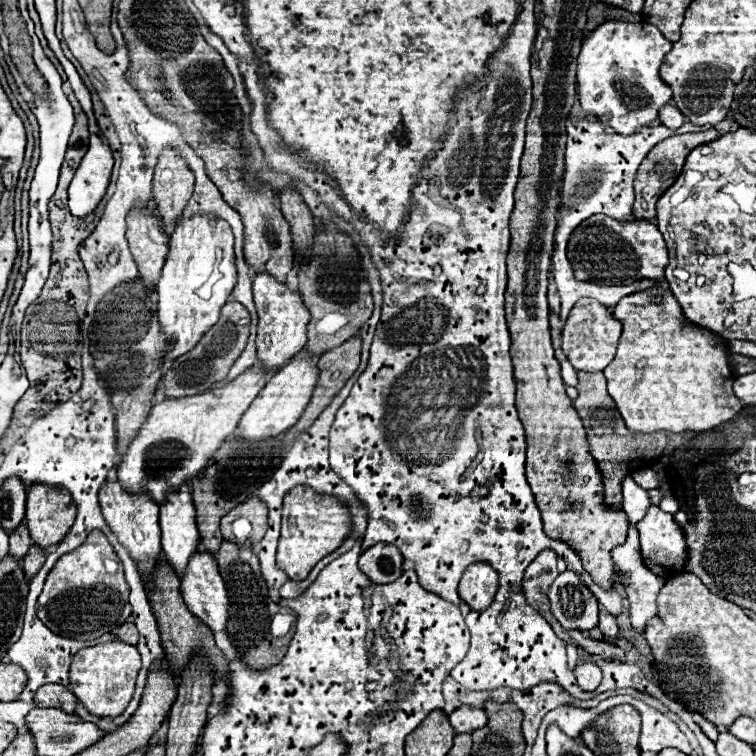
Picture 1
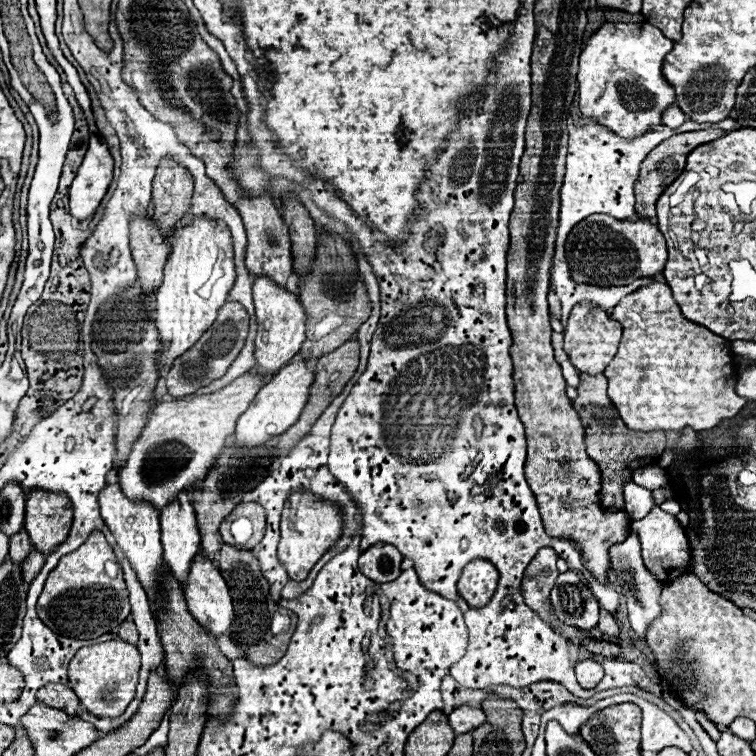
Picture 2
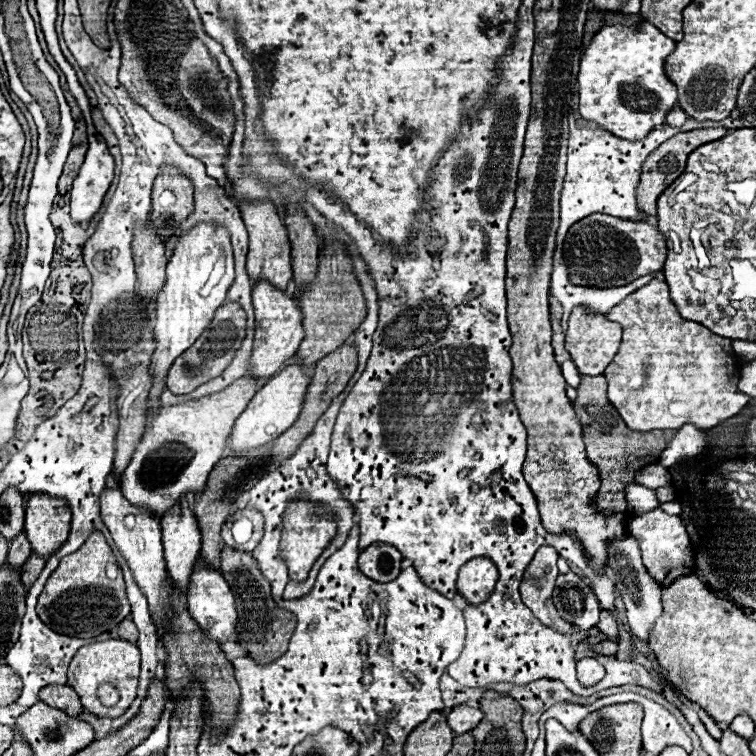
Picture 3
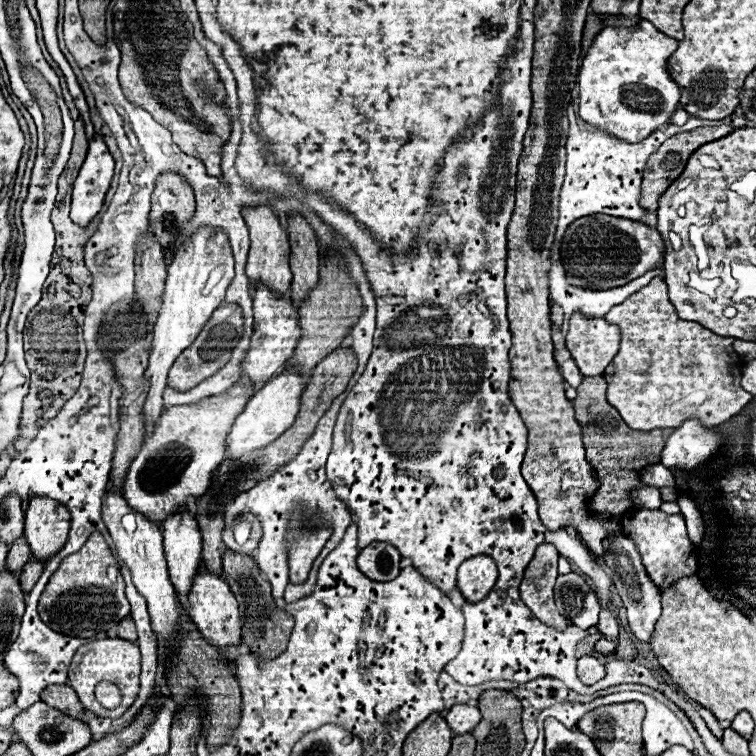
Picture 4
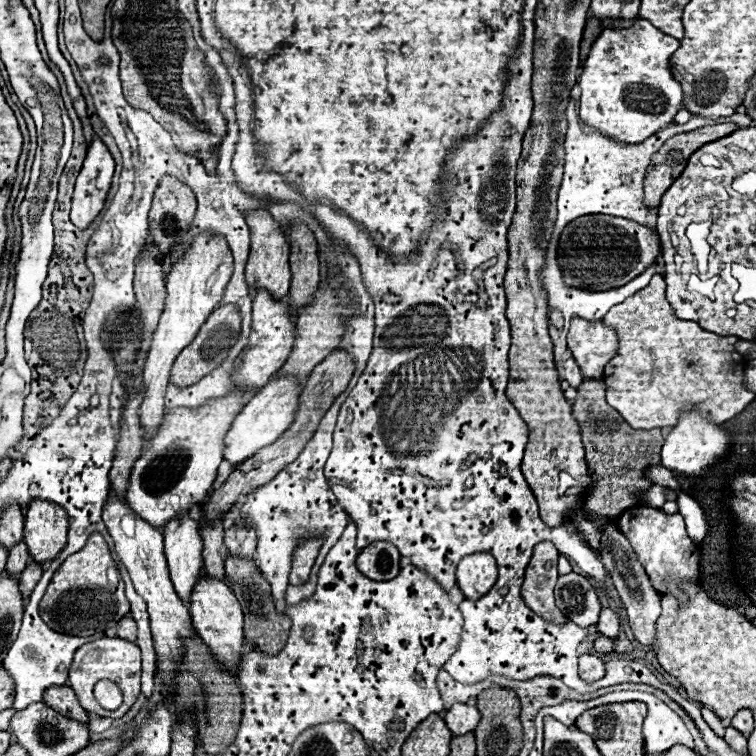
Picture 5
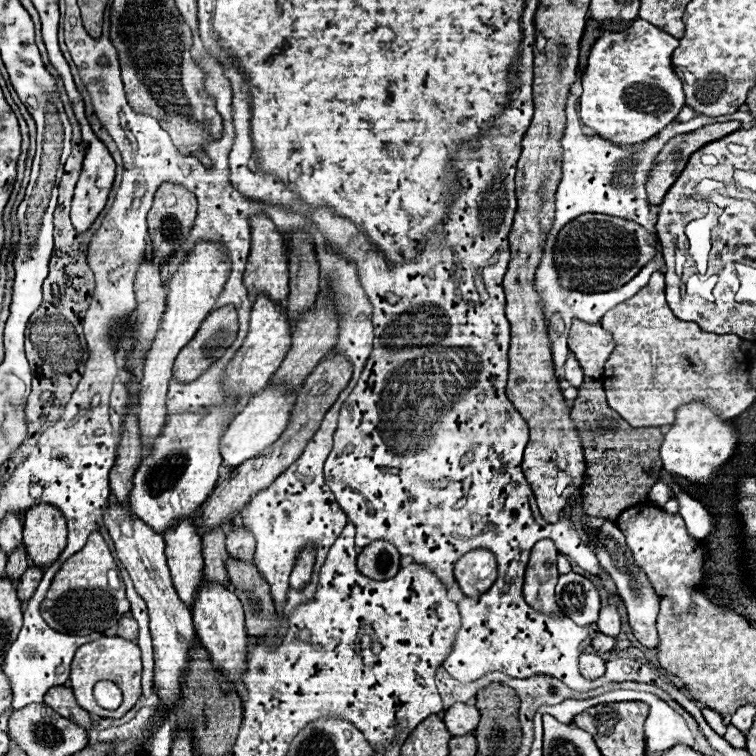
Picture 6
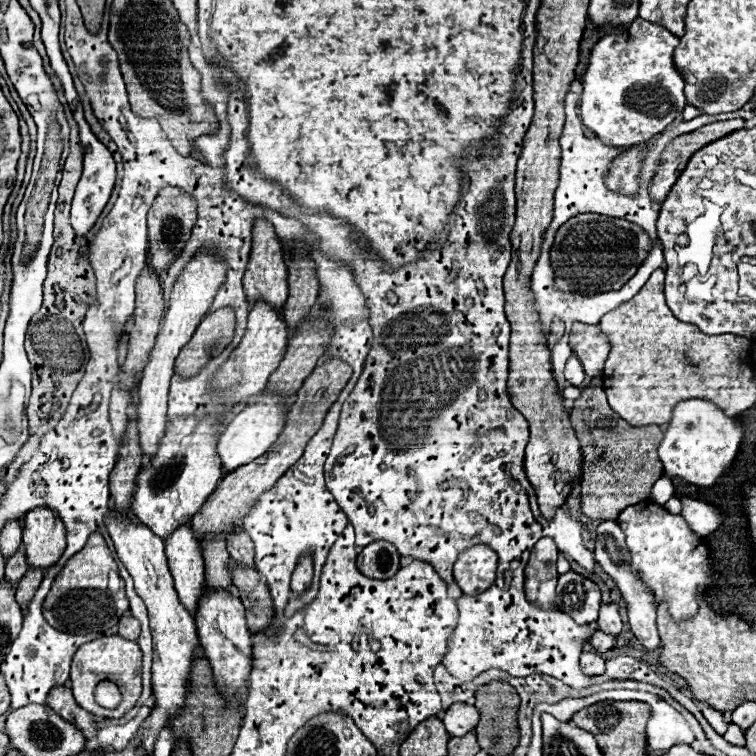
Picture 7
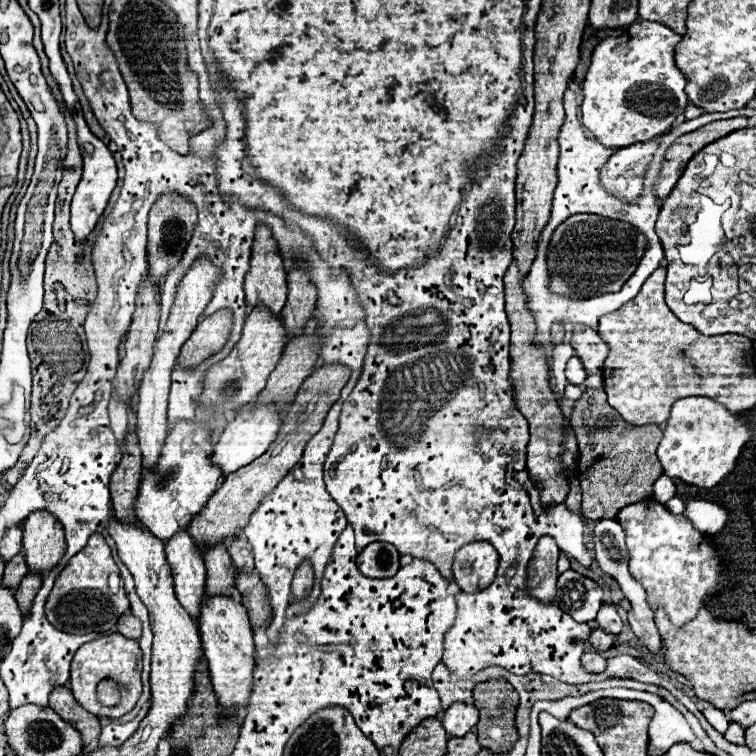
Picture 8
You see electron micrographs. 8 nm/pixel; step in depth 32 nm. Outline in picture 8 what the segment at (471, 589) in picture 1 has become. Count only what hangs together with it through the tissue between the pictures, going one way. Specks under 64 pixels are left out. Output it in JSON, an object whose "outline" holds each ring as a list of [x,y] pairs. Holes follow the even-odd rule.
{"outline":[[[490,542],[464,544],[454,556],[454,580],[464,592],[484,590],[492,584],[498,568],[498,552]]]}

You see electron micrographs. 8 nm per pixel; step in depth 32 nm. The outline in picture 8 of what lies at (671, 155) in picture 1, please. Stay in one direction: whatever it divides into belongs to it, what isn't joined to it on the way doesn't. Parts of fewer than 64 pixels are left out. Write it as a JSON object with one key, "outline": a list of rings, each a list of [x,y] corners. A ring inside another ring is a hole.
{"outline":[[[738,116],[738,118],[730,118],[730,120],[718,120],[712,122],[708,126],[702,126],[700,130],[692,132],[692,134],[684,134],[680,136],[666,152],[664,156],[664,164],[660,170],[660,182],[656,182],[656,196],[658,198],[666,198],[672,188],[676,186],[678,178],[682,176],[688,160],[700,152],[704,146],[736,132],[748,126],[748,118],[746,116]]]}

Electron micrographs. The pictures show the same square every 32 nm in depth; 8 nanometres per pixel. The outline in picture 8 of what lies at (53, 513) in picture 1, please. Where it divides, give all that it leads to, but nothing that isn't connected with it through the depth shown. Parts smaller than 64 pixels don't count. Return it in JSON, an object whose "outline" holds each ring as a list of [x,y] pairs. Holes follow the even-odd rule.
{"outline":[[[36,512],[22,526],[24,530],[24,558],[32,572],[52,570],[66,552],[64,528],[52,514]]]}

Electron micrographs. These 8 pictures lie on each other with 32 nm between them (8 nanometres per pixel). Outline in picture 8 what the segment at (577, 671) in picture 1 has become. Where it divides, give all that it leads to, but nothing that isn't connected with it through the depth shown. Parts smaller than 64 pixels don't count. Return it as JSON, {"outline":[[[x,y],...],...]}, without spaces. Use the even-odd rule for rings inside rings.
{"outline":[[[584,652],[582,666],[588,672],[604,672],[606,670],[606,658],[602,654],[598,654],[598,652]]]}

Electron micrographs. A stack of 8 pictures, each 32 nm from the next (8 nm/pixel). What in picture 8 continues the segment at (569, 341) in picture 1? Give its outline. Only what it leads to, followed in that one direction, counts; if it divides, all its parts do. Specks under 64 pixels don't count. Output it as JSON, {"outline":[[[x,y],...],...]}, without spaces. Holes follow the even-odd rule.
{"outline":[[[576,328],[572,334],[572,346],[588,374],[602,374],[602,364],[608,354],[608,346],[596,334],[594,328]]]}

